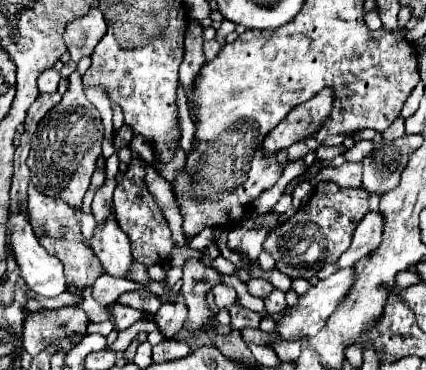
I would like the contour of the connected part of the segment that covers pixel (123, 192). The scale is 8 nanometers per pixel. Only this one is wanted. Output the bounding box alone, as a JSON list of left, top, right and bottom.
[114,159,174,267]

